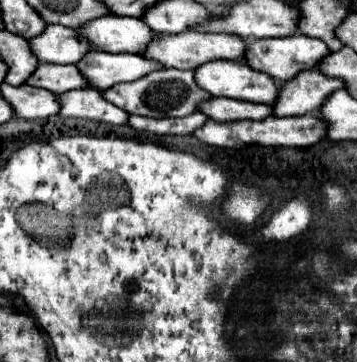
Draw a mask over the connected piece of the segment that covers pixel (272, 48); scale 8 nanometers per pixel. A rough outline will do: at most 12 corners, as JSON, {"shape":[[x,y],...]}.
{"shape":[[303,34],[249,42],[245,60],[279,84],[329,50]]}

